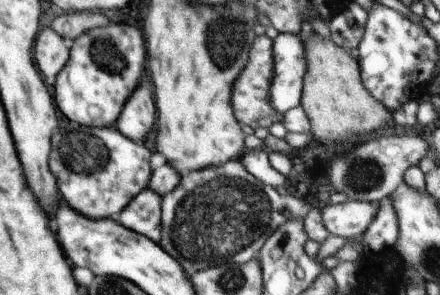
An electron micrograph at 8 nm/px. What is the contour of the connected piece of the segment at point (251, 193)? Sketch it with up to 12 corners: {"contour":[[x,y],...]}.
{"contour":[[240,158],[162,196],[160,246],[186,275],[256,258],[310,205]]}

